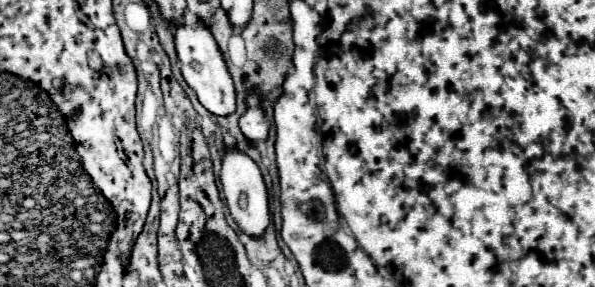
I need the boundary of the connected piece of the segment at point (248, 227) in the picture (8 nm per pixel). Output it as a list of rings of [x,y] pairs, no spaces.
[[[235,142],[225,146],[225,156],[223,156],[223,166],[221,166],[219,180],[221,180],[221,186],[223,186],[223,194],[225,194],[229,212],[233,216],[233,220],[239,224],[239,228],[243,232],[247,232],[249,236],[263,234],[265,228],[269,226],[269,198],[267,198],[265,180],[261,176],[259,166],[245,152],[241,152],[235,146]]]

